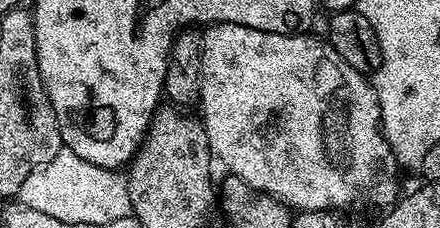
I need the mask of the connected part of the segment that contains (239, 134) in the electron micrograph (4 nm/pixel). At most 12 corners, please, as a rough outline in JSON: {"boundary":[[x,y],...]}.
{"boundary":[[202,33],[210,152],[291,210],[378,211],[400,166],[315,35]]}

